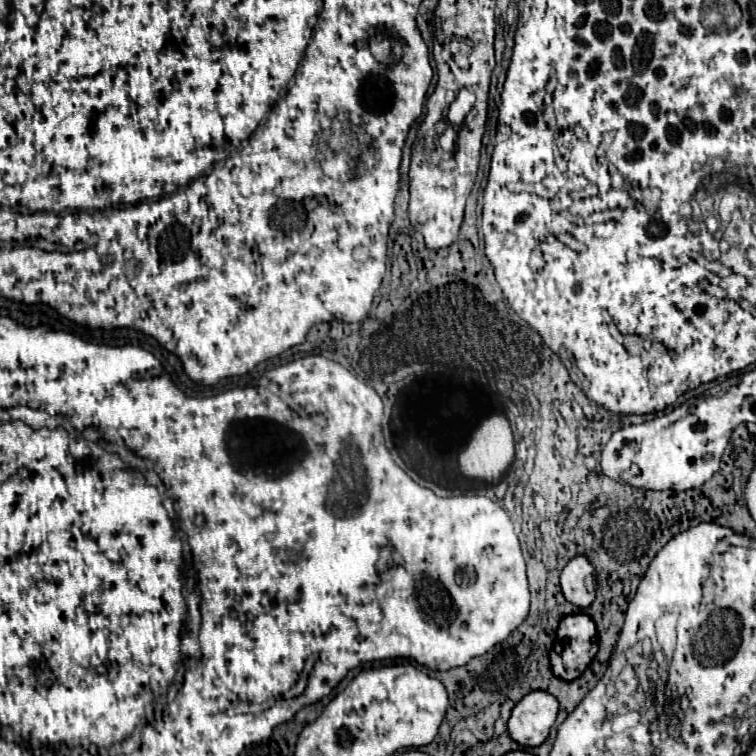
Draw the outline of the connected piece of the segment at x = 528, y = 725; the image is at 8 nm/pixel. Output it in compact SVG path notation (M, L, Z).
M543 690L529 692L513 708L509 718L509 734L521 746L539 746L549 736L559 712L555 696Z

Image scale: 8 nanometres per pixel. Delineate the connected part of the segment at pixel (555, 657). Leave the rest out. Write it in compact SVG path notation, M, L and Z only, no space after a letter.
M569 614L561 620L557 636L567 638L563 652L551 652L553 674L563 680L575 680L597 654L597 628L587 614Z

